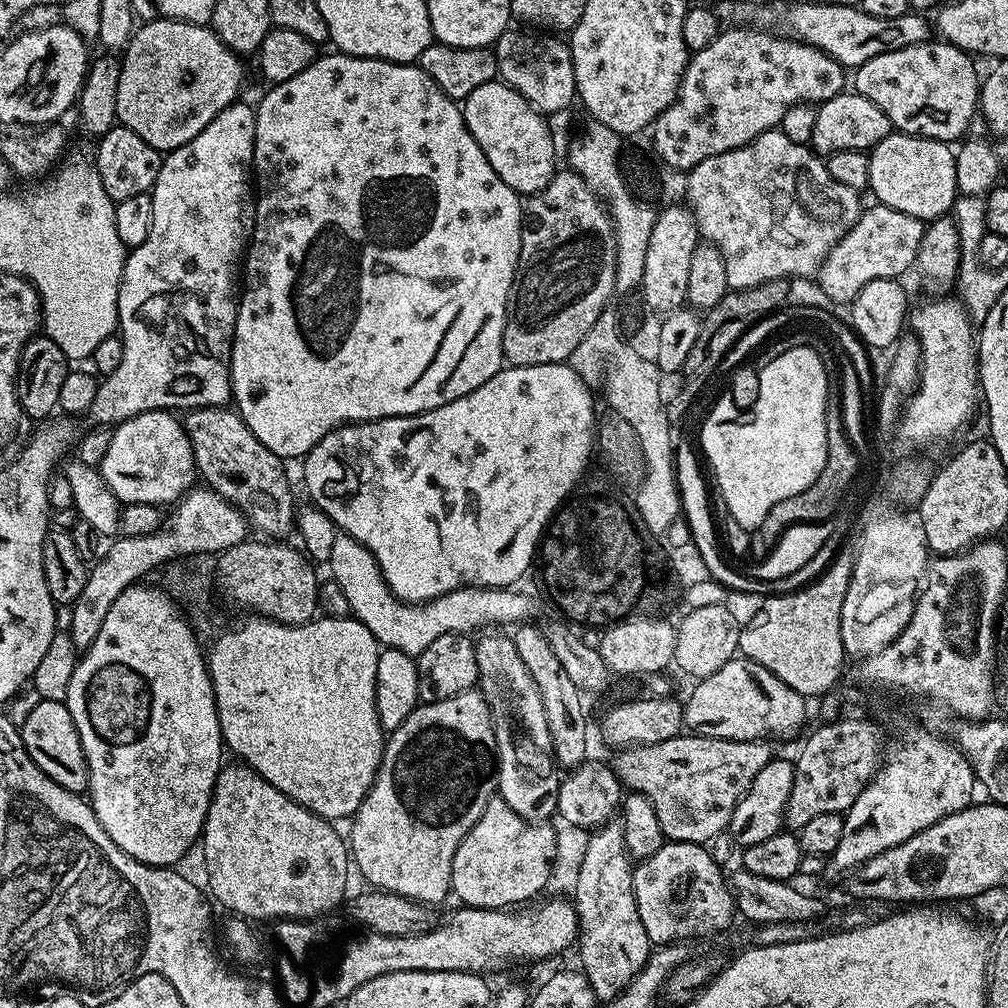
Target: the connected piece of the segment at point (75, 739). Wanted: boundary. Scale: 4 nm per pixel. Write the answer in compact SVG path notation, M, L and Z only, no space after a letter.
M42 698L34 710L30 710L30 718L19 725L20 737L24 749L30 758L58 786L77 794L88 787L88 763L82 750L82 742L78 730L74 726L74 718L70 718L67 703L60 698Z

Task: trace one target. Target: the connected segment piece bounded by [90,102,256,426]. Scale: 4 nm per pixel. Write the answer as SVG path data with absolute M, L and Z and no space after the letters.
M237 102L231 104L218 118L202 130L190 142L163 157L160 173L152 194L152 221L150 234L146 234L146 242L142 246L131 249L124 262L124 277L120 283L118 294L118 335L123 342L122 363L114 374L103 377L97 383L94 402L90 409L95 423L100 426L115 426L123 420L134 418L143 412L157 410L191 410L194 408L223 408L232 400L232 379L230 378L230 358L232 357L232 332L236 328L236 306L238 303L238 269L242 264L248 242L252 238L252 228L256 224L256 202L254 199L254 169L252 155L254 154L254 134L256 133L256 109L250 103Z

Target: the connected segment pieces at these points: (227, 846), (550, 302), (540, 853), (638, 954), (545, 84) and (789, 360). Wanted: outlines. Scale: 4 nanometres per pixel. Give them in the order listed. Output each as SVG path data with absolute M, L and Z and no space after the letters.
M232 762L229 766L221 767L220 773L216 776L216 785L212 791L212 801L206 814L204 831L202 833L202 845L204 844L204 864L208 867L208 888L211 899L217 905L221 904L224 908L229 908L232 914L240 918L247 918L249 921L272 920L303 920L305 922L323 917L323 912L328 912L331 908L336 908L345 903L348 888L348 868L350 872L350 848L344 840L335 832L333 825L322 816L316 816L309 808L303 808L298 802L294 802L282 790L278 790L266 778L262 778L243 762Z
M571 170L557 171L550 178L543 190L529 195L523 201L524 225L520 227L520 257L516 263L516 281L512 284L512 291L508 294L508 321L502 334L502 350L505 361L509 365L521 368L522 366L542 366L543 364L563 364L574 354L574 350L586 338L586 334L598 322L598 318L609 307L608 299L616 292L616 230L612 225L605 201L597 196L596 191L582 179L577 172Z
M500 795L492 796L486 810L482 810L482 818L474 822L470 834L462 838L458 854L454 854L451 895L457 896L459 903L469 908L508 910L513 906L524 906L535 901L539 897L536 895L547 886L548 879L552 876L552 867L556 864L556 832L552 826L548 822L533 822L522 818L514 814L510 806L506 806Z
M609 822L591 833L580 869L576 872L576 915L580 919L578 949L580 948L579 967L590 982L597 1001L613 1000L648 961L654 947L642 926L638 914L638 902L634 898L632 881L633 861L628 854L624 825Z
M510 28L504 32L496 40L493 52L496 55L496 66L499 77L503 83L511 85L512 88L518 90L536 109L545 114L558 112L568 107L572 100L575 101L576 95L576 79L574 78L573 58L571 47L567 41L560 41L559 37L552 34L541 34L528 30L520 30Z
M785 347L783 352L774 358L774 362L759 372L758 382L758 400L749 411L740 411L734 406L732 399L723 398L717 402L712 408L712 413L704 420L704 425L700 428L700 444L704 447L702 456L708 459L708 464L712 467L712 472L716 475L716 484L720 487L720 496L724 499L724 512L734 518L734 522L739 528L751 530L762 526L762 521L766 519L766 514L770 514L770 509L777 502L783 502L785 498L794 498L794 494L802 494L802 490L806 490L806 486L810 486L814 482L814 478L818 478L818 474L822 474L822 466L826 466L826 458L828 451L826 450L826 394L828 393L828 383L826 382L826 370L822 366L822 358L812 348L790 348Z

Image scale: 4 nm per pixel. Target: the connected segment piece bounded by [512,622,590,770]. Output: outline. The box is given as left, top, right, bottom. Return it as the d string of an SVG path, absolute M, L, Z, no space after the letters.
M524 622L515 629L512 641L522 654L522 662L526 662L526 670L534 682L538 682L542 694L542 707L546 709L546 726L550 726L550 742L554 746L556 763L561 769L571 770L589 759L588 752L588 716L584 713L582 693L574 682L570 682L569 675L562 668L558 654L550 646L547 635L535 628L535 623Z

